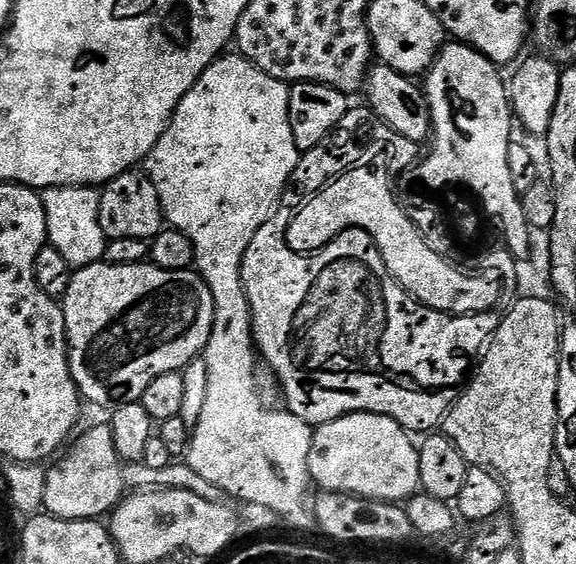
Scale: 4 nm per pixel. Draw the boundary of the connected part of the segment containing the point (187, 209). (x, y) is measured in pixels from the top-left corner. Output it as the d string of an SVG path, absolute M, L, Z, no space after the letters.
M223 55L209 65L200 75L198 82L184 95L184 99L176 107L174 114L170 116L170 122L166 124L166 129L160 135L158 142L146 157L144 162L145 176L150 178L152 187L156 189L156 195L162 208L162 216L165 224L172 229L178 229L190 240L194 248L194 265L199 277L202 277L212 295L214 304L214 322L212 323L210 338L204 350L204 360L208 373L208 393L204 395L204 411L196 419L196 424L192 429L192 436L188 442L188 448L184 454L185 460L190 460L190 465L194 468L194 473L198 477L203 477L210 485L215 485L218 489L223 489L230 497L235 497L238 503L258 503L261 506L270 507L283 522L290 521L293 517L307 516L308 509L302 504L306 501L306 488L311 488L310 468L308 467L308 455L310 454L310 443L314 438L314 429L301 421L295 413L283 411L281 408L269 409L262 402L262 397L258 394L258 381L254 378L254 357L256 361L256 346L252 336L252 326L250 323L250 304L246 298L246 292L242 286L242 260L244 251L248 243L252 243L252 235L256 235L258 228L267 221L275 212L274 204L278 201L278 196L282 193L282 187L287 185L288 180L295 174L294 162L296 160L296 146L292 127L288 119L288 99L290 98L290 85L280 79L272 79L260 67L256 67L252 62L247 61L241 55Z

